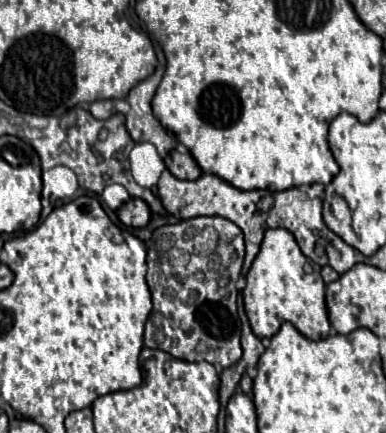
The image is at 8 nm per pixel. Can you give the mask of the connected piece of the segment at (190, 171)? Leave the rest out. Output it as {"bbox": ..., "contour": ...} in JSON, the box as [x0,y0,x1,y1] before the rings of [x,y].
{"bbox":[164,147,202,181],"contour":[[[182,147],[172,149],[172,151],[166,155],[164,163],[166,163],[168,171],[170,171],[174,177],[178,177],[178,179],[190,179],[190,181],[194,181],[194,179],[198,179],[198,177],[202,175],[202,171],[200,171],[200,167],[196,165],[196,161],[192,159],[192,155],[190,155],[188,151],[182,151]]]}

